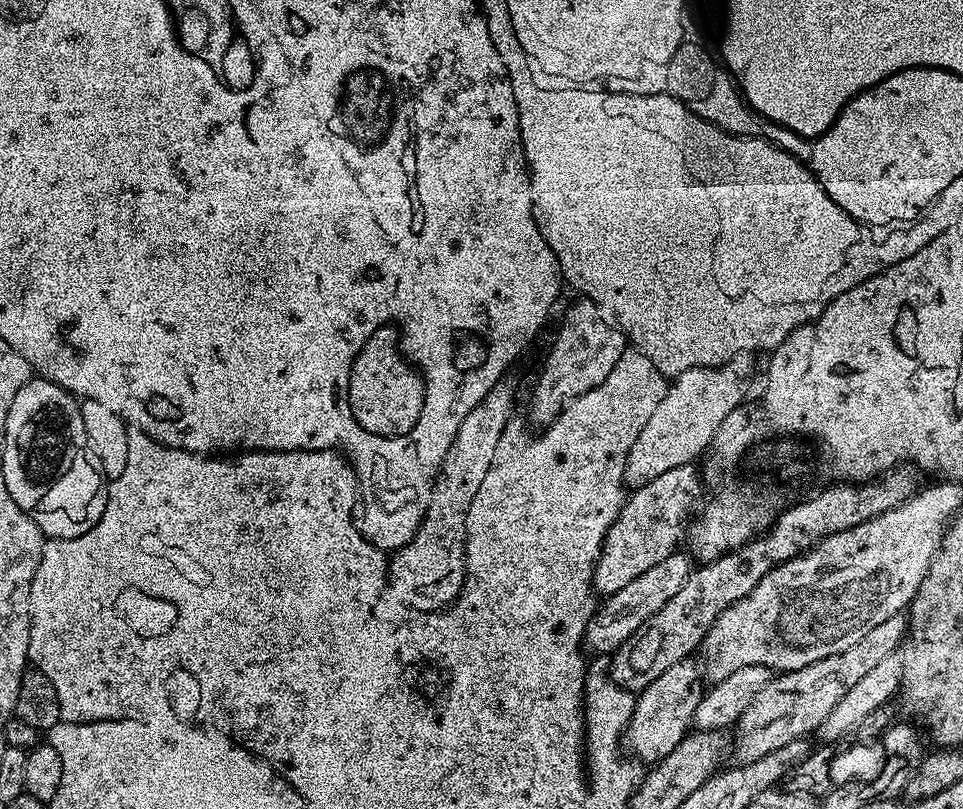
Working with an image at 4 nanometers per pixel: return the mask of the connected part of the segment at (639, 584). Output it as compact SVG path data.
M678 550L665 561L658 562L645 573L638 575L620 591L605 597L597 607L596 615L587 624L584 632L585 647L589 647L595 655L611 655L619 649L682 588L692 571L690 562L692 563L691 557Z

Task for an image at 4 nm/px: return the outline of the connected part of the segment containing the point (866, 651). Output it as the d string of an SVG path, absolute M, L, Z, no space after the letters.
M903 615L886 618L879 626L874 626L862 642L850 646L850 650L842 650L842 654L834 654L830 658L822 658L810 666L802 666L802 670L781 672L773 675L761 693L746 706L742 718L738 718L734 725L736 740L731 745L730 752L735 763L746 764L756 762L771 751L779 750L788 742L805 739L810 733L815 733L822 726L822 722L838 702L882 658L897 651L901 646L900 639L906 636L906 620Z

